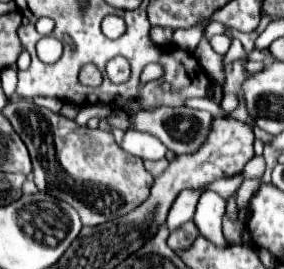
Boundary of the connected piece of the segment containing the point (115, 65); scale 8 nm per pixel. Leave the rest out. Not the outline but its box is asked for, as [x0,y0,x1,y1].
[107,57,131,83]

